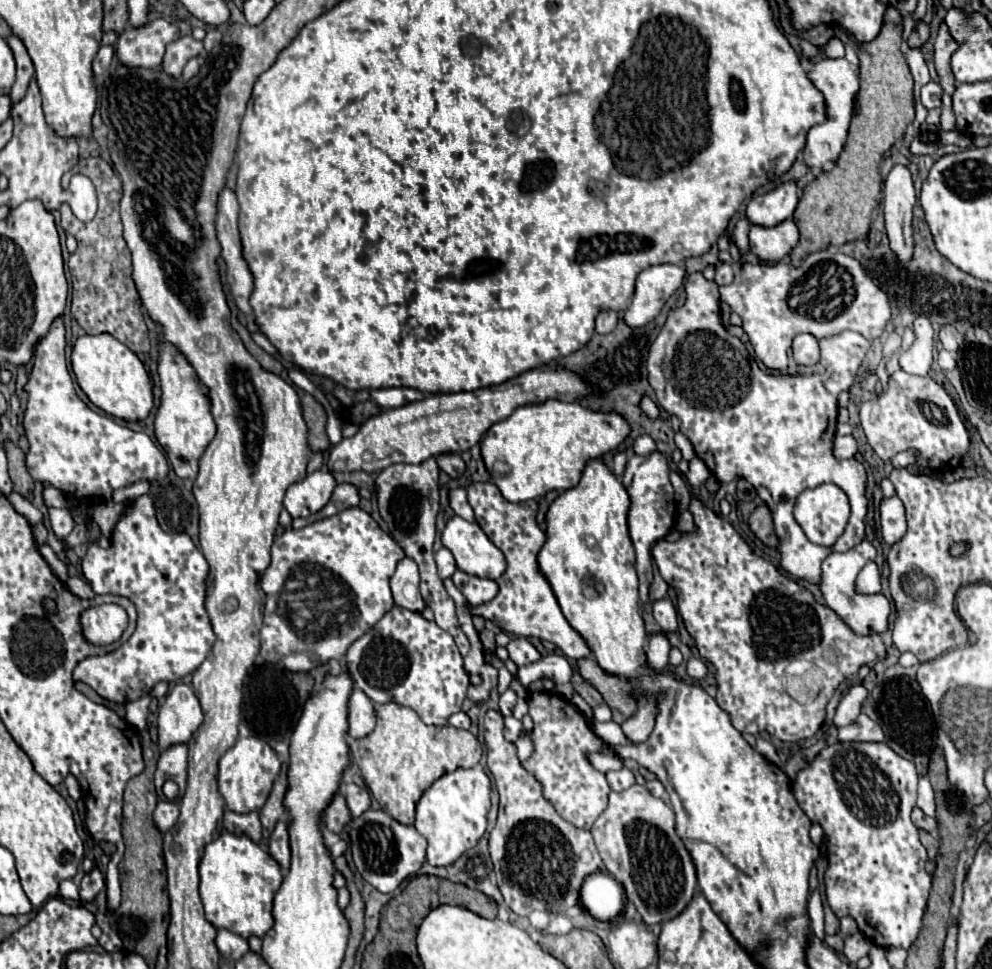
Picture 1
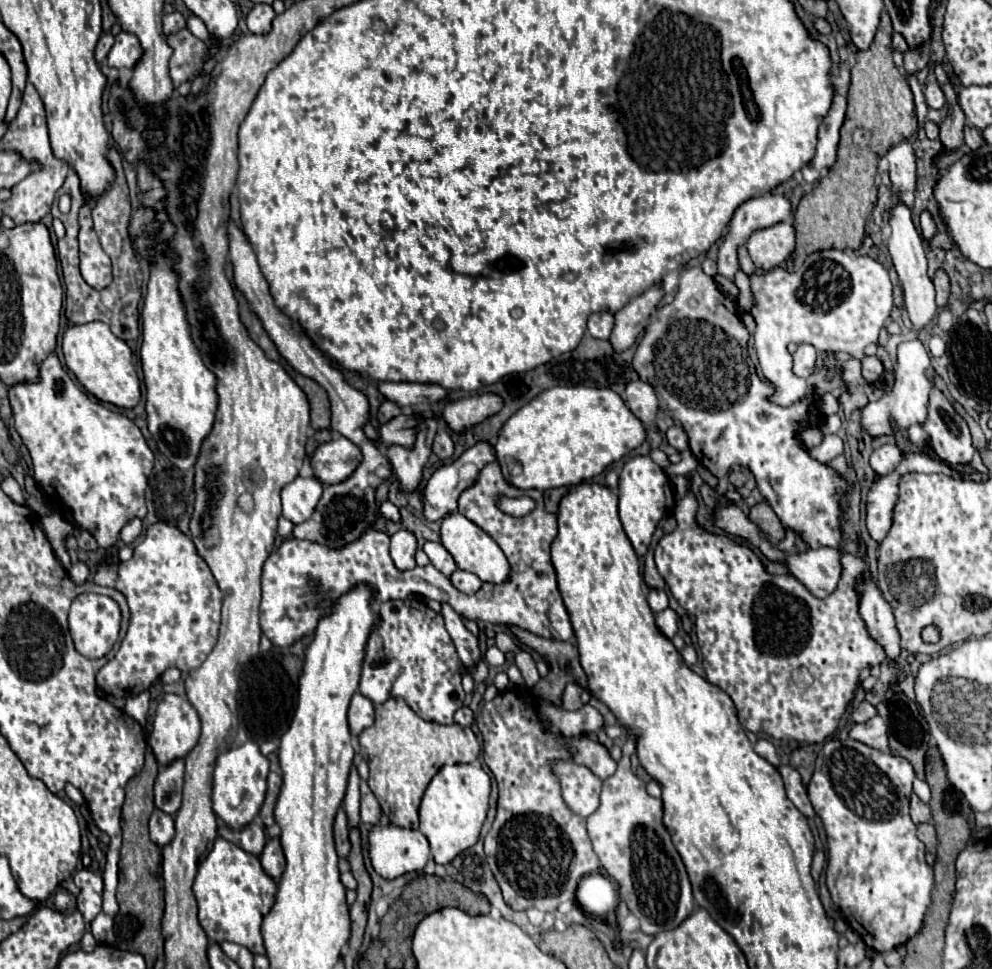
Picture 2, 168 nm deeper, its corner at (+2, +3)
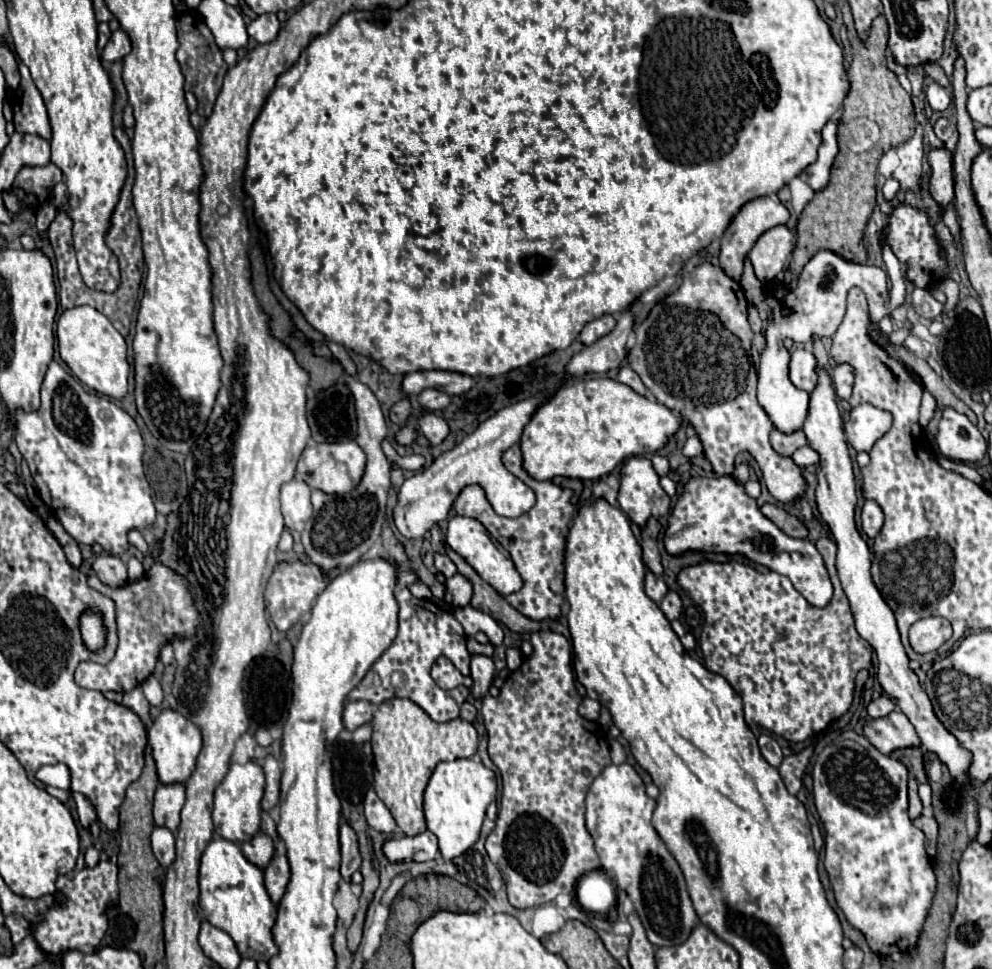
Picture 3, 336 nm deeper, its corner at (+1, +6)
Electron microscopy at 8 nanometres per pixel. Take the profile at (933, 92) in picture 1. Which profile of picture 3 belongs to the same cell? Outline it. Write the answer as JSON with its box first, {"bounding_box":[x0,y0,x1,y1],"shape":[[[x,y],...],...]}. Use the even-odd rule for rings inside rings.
{"bounding_box":[927,84,951,112],"shape":[[[929,84],[927,86],[927,102],[929,102],[929,106],[933,108],[933,110],[939,110],[939,112],[943,112],[943,110],[947,110],[949,108],[949,104],[951,104],[951,96],[949,96],[949,92],[943,88],[943,86],[939,86],[939,84]]]}

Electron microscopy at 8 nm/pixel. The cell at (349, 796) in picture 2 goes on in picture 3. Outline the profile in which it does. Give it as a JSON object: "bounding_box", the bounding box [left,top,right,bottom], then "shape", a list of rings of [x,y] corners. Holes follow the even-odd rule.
{"bounding_box":[352,724,373,746],"shape":[[[365,724],[359,728],[357,728],[352,735],[352,741],[356,746],[361,746],[366,743],[369,738],[371,738],[371,732],[373,732],[373,728],[371,728],[371,724]]]}

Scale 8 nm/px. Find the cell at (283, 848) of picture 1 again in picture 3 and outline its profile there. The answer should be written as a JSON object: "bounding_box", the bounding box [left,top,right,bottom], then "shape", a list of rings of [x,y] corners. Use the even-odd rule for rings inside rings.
{"bounding_box":[265,856,289,904],"shape":[[[273,856],[271,864],[265,868],[265,888],[273,900],[273,904],[279,904],[281,898],[285,896],[287,884],[289,884],[289,864],[285,856]]]}

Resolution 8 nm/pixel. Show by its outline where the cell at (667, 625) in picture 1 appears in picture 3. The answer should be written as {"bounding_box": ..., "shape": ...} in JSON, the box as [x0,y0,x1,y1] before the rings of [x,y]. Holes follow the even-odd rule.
{"bounding_box":[645,570,667,604],"shape":[[[647,570],[647,574],[645,574],[645,592],[653,602],[659,604],[663,600],[663,596],[667,594],[667,584],[659,576],[653,576],[653,572]]]}

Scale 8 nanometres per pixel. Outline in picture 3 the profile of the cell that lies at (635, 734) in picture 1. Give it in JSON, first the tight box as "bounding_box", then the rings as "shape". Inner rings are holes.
{"bounding_box":[585,762,697,948],"shape":[[[627,762],[619,764],[619,766],[615,766],[615,764],[607,766],[593,780],[593,784],[589,786],[587,798],[585,798],[587,830],[595,842],[603,872],[617,884],[617,888],[627,892],[627,896],[631,898],[631,902],[635,906],[635,912],[639,914],[639,918],[647,930],[647,938],[651,940],[651,944],[661,948],[661,946],[683,944],[689,938],[689,932],[697,924],[697,914],[693,910],[693,904],[691,904],[691,898],[689,898],[685,878],[683,878],[679,864],[675,862],[671,852],[665,848],[663,840],[659,838],[659,834],[655,832],[655,828],[651,824],[653,810],[655,810],[655,800],[645,794],[645,784],[643,784],[641,776]]]}

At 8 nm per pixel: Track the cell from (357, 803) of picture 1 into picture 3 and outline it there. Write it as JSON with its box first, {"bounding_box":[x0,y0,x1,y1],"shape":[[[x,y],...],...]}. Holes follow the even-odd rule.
{"bounding_box":[365,790,397,834],"shape":[[[369,790],[367,796],[365,796],[365,820],[377,832],[393,834],[397,830],[397,824],[395,824],[391,812],[379,800],[379,796],[375,794],[375,790]]]}

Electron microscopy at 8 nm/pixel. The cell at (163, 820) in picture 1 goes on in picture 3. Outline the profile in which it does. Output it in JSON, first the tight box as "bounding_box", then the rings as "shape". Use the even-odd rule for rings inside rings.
{"bounding_box":[151,828,175,868],"shape":[[[155,828],[151,834],[151,846],[153,846],[155,858],[159,860],[159,864],[163,868],[173,864],[173,860],[175,860],[175,836],[171,830]]]}

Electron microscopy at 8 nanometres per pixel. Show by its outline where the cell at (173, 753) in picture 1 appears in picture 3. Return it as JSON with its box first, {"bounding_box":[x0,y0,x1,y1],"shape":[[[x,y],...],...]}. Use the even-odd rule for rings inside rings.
{"bounding_box":[153,784,185,834],"shape":[[[183,784],[159,786],[153,802],[153,818],[161,828],[169,828],[173,834],[179,828],[179,812],[185,804],[185,788]]]}

